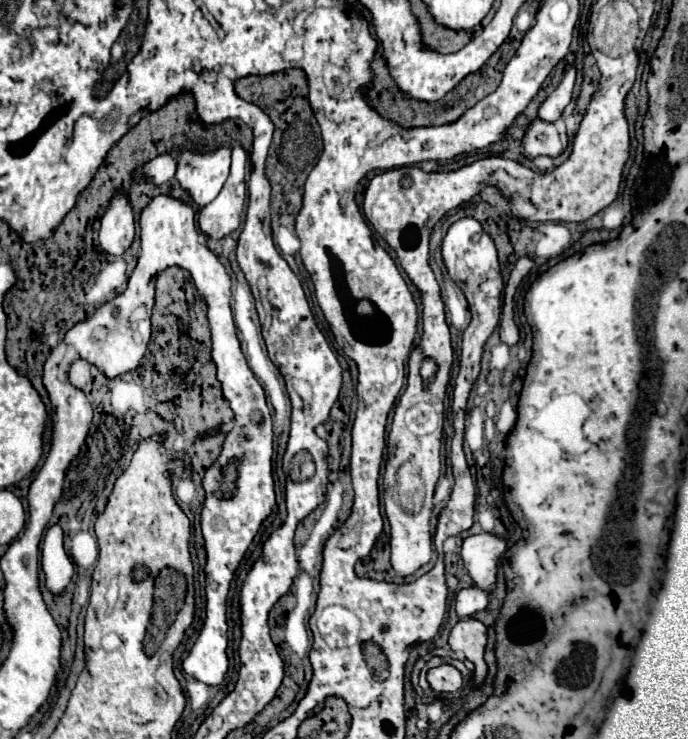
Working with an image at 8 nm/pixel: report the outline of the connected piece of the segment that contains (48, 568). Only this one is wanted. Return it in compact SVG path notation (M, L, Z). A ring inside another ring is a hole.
M58 524L46 530L40 564L46 576L46 588L52 594L64 594L66 586L70 584L74 576L74 564L64 548L64 532Z

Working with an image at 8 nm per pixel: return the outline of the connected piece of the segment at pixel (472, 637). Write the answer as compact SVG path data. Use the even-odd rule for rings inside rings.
M464 618L460 620L452 632L448 646L454 652L464 654L472 664L474 664L474 674L476 674L476 684L482 684L488 666L484 659L486 648L486 626L476 620L476 618Z

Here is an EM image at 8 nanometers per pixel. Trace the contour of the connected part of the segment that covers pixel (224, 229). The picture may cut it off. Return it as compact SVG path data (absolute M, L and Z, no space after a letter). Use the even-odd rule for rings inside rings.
M236 146L232 148L232 166L226 186L216 196L216 200L210 202L210 206L204 206L200 210L200 230L216 240L226 238L230 232L234 232L240 226L240 212L244 208L244 198L246 198L246 152L240 146Z

